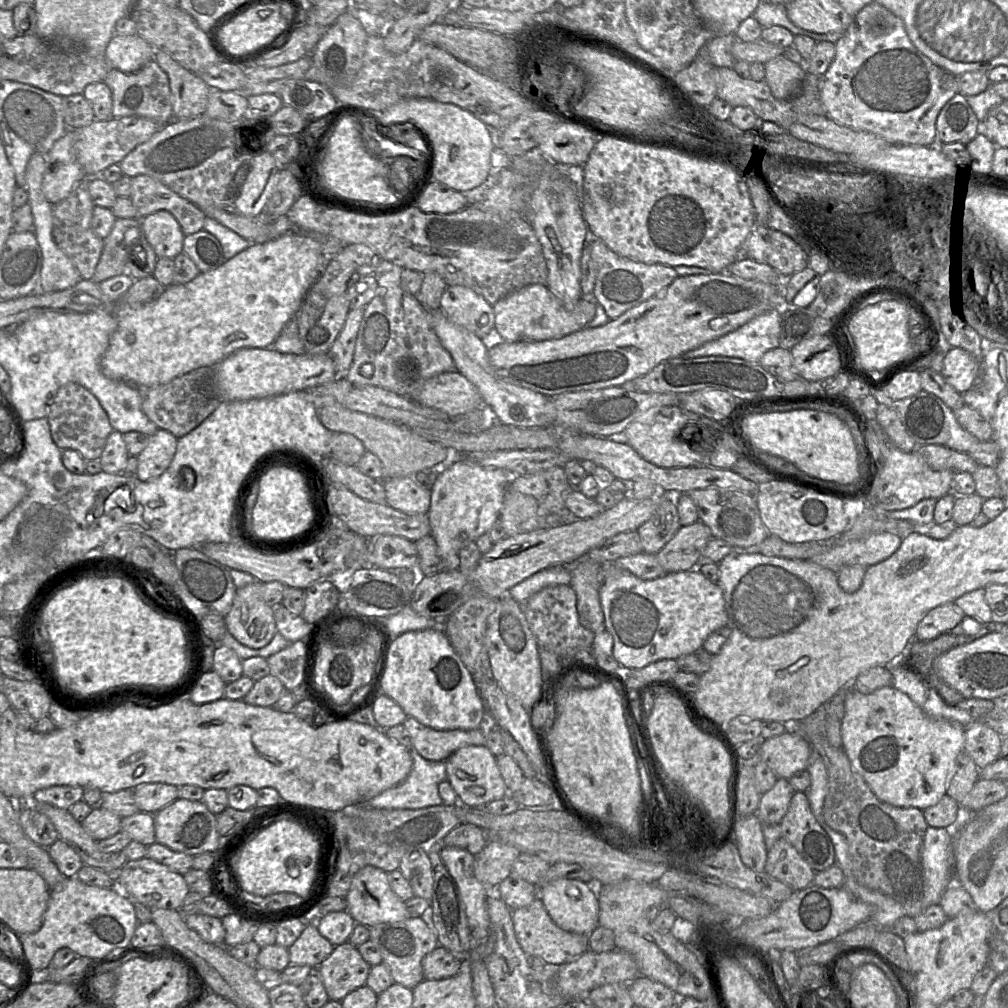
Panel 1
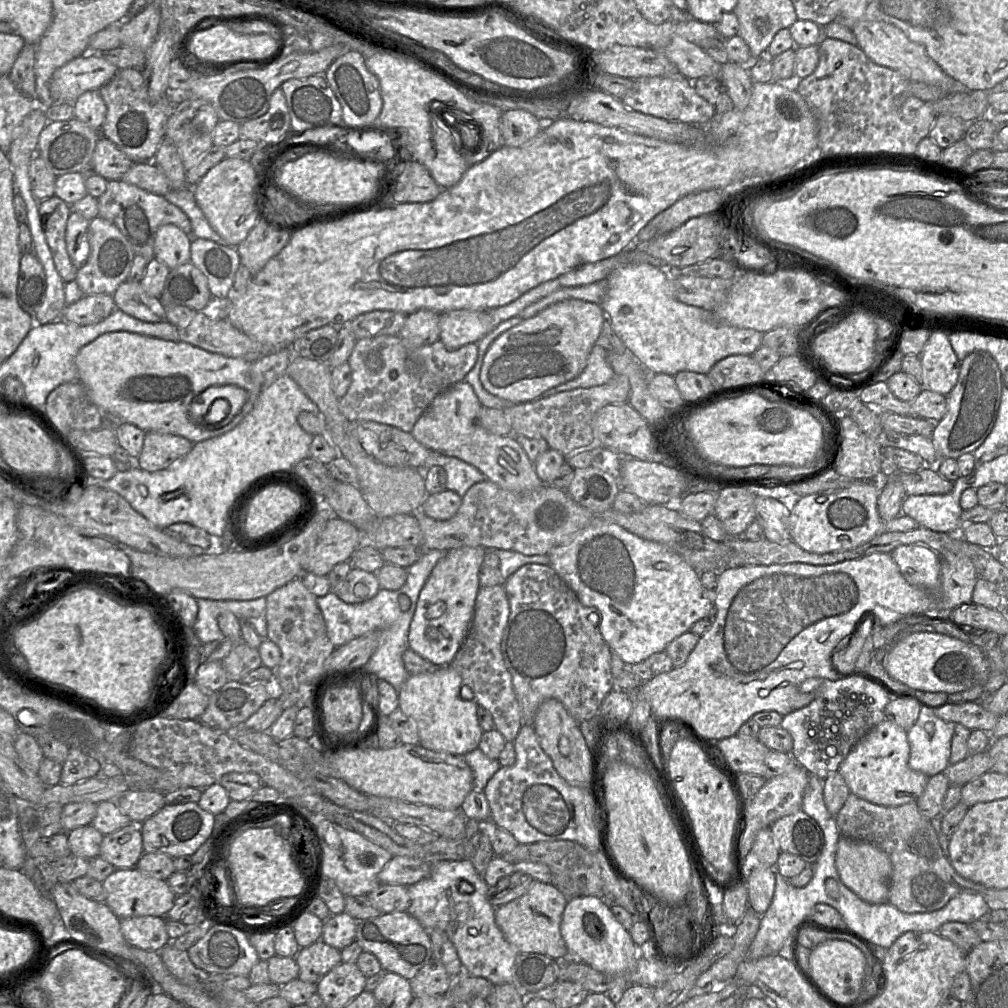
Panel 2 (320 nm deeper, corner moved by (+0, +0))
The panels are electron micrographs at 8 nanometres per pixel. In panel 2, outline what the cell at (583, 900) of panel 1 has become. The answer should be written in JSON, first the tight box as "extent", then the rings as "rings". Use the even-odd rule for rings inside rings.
{"extent":[560,896,638,1005],"rings":[[[594,896],[568,900],[560,923],[560,933],[570,960],[579,960],[614,979],[614,986],[605,994],[616,1005],[630,986],[629,973],[633,971],[638,960],[638,946],[633,942],[630,933],[615,919],[611,909]]]}

